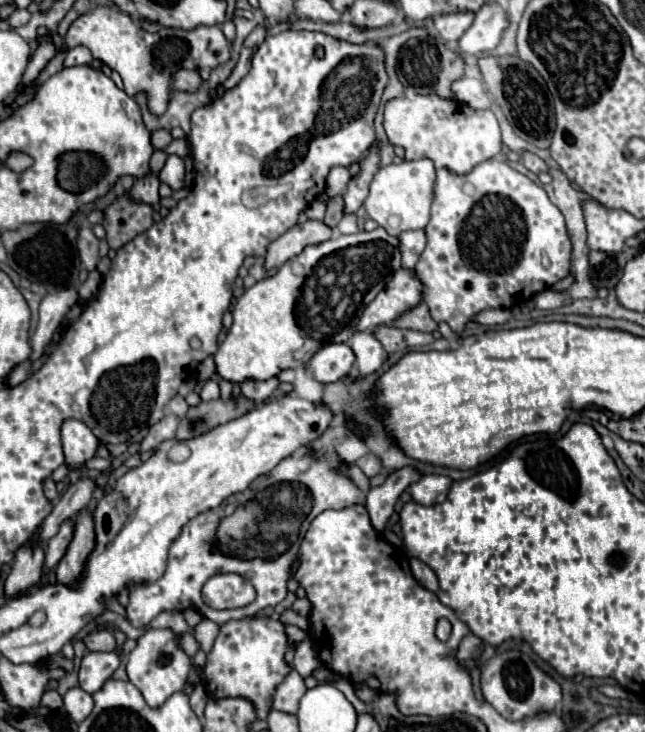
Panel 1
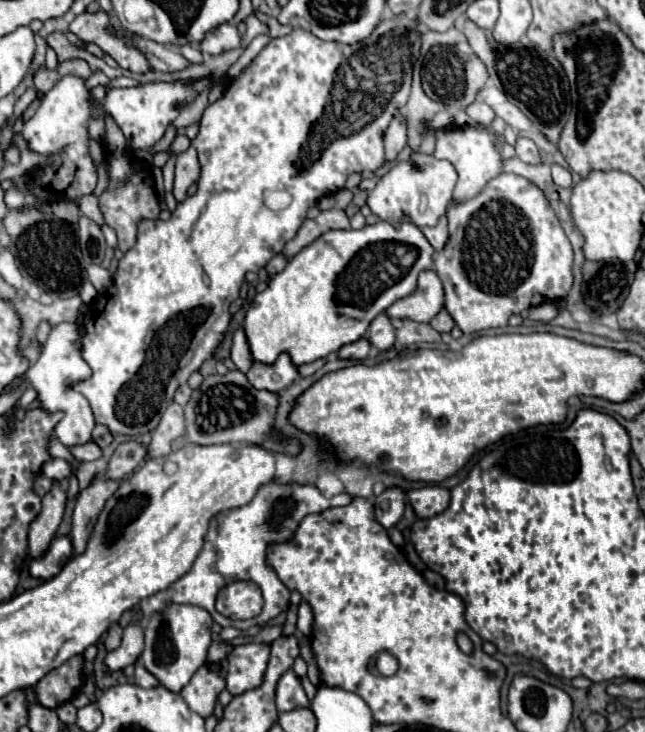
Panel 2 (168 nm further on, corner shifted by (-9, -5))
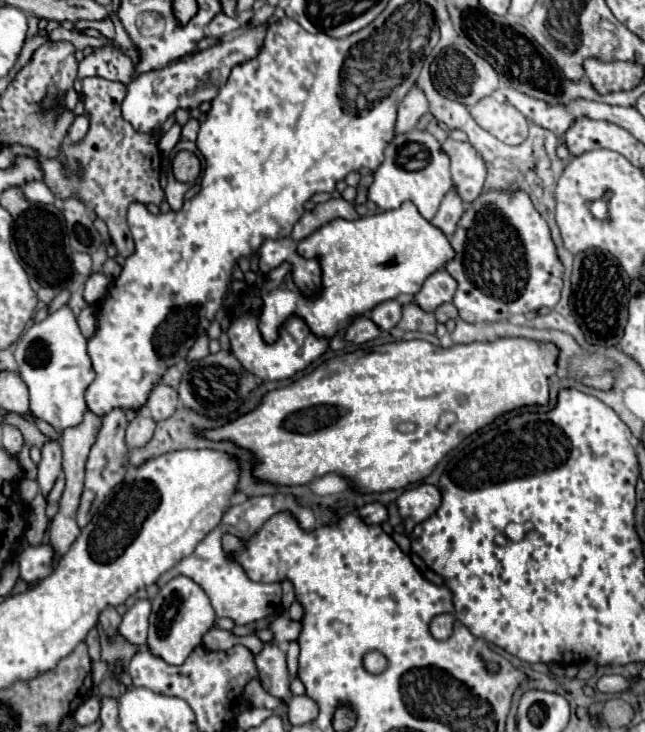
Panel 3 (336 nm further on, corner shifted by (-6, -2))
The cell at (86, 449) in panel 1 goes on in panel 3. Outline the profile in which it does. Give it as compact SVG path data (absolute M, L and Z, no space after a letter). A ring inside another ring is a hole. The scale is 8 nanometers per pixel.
M62 306L50 312L42 322L32 324L16 346L14 358L18 362L20 378L30 390L30 410L60 430L80 424L88 408L84 392L94 380L94 370L86 352L88 340L82 336L70 306Z

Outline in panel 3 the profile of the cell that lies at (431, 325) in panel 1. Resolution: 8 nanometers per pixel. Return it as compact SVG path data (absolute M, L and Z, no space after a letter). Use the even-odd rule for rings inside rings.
M446 302L446 304L442 304L442 306L438 306L436 308L436 320L438 322L446 322L446 320L450 320L450 318L458 318L458 310L456 310L456 306L452 304L452 302Z

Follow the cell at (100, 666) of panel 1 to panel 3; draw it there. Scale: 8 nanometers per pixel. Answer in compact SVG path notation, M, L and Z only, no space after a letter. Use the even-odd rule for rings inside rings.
M136 600L136 604L122 616L120 634L132 644L144 644L148 636L148 616L152 612L152 600Z

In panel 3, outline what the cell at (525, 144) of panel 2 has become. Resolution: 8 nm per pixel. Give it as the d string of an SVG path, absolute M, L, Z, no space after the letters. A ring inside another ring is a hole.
M484 98L470 108L472 118L490 134L506 144L522 144L528 136L526 118L508 102Z

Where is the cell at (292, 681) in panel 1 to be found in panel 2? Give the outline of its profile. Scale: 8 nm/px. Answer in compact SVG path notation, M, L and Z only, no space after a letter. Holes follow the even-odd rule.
M287 671L279 683L277 683L277 693L275 693L277 709L279 711L293 711L293 709L305 709L309 707L309 699L301 687L299 677L295 671Z

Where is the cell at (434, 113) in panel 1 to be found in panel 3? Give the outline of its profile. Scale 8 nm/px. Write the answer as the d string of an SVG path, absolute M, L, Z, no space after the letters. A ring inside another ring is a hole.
M448 138L444 142L444 152L450 156L452 164L452 180L456 192L460 192L464 202L474 202L484 186L486 172L484 172L484 160L476 156L476 150L468 142L458 142Z

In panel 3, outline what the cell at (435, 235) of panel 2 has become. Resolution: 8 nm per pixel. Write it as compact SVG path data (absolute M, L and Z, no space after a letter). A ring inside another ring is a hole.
M452 188L452 190L444 196L438 214L432 218L432 224L436 224L444 234L452 236L454 230L456 230L456 226L458 226L458 220L460 220L462 214L464 214L464 210L466 210L466 206L464 206L462 198L460 198L460 196L456 194L456 190Z

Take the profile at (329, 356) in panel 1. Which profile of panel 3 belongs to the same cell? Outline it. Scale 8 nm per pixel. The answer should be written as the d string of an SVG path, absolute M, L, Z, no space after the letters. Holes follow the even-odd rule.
M356 316L346 330L346 340L352 344L364 344L374 340L380 334L380 328L368 316Z

